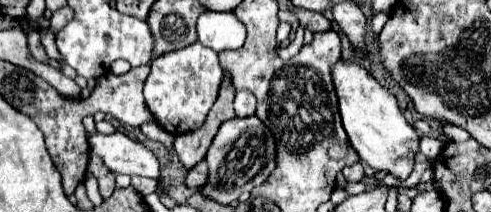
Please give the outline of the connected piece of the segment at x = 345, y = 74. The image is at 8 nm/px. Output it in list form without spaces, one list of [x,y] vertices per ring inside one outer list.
[[[342,59],[334,65],[332,77],[338,93],[342,125],[358,157],[366,161],[374,171],[384,171],[404,181],[412,173],[420,135],[404,119],[396,97],[390,95],[366,69],[354,63],[346,63]]]

